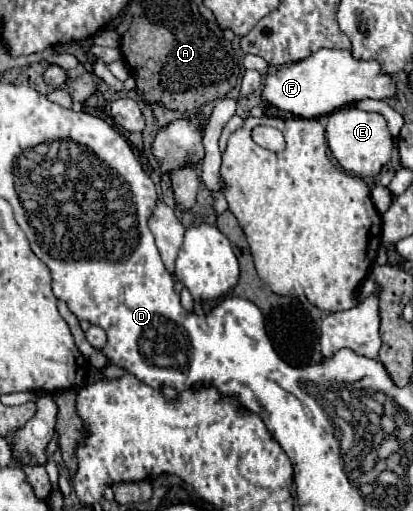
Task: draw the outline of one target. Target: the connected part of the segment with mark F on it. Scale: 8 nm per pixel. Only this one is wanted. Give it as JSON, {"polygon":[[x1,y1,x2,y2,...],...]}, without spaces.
{"polygon":[[322,48,312,56,284,64,264,78,262,100,270,102,272,106,292,112,300,118,320,118,326,116,342,106,350,106,364,98,382,100,394,94,394,82,390,76,380,74,380,66,376,60,362,62,354,60,350,50,328,50]]}

